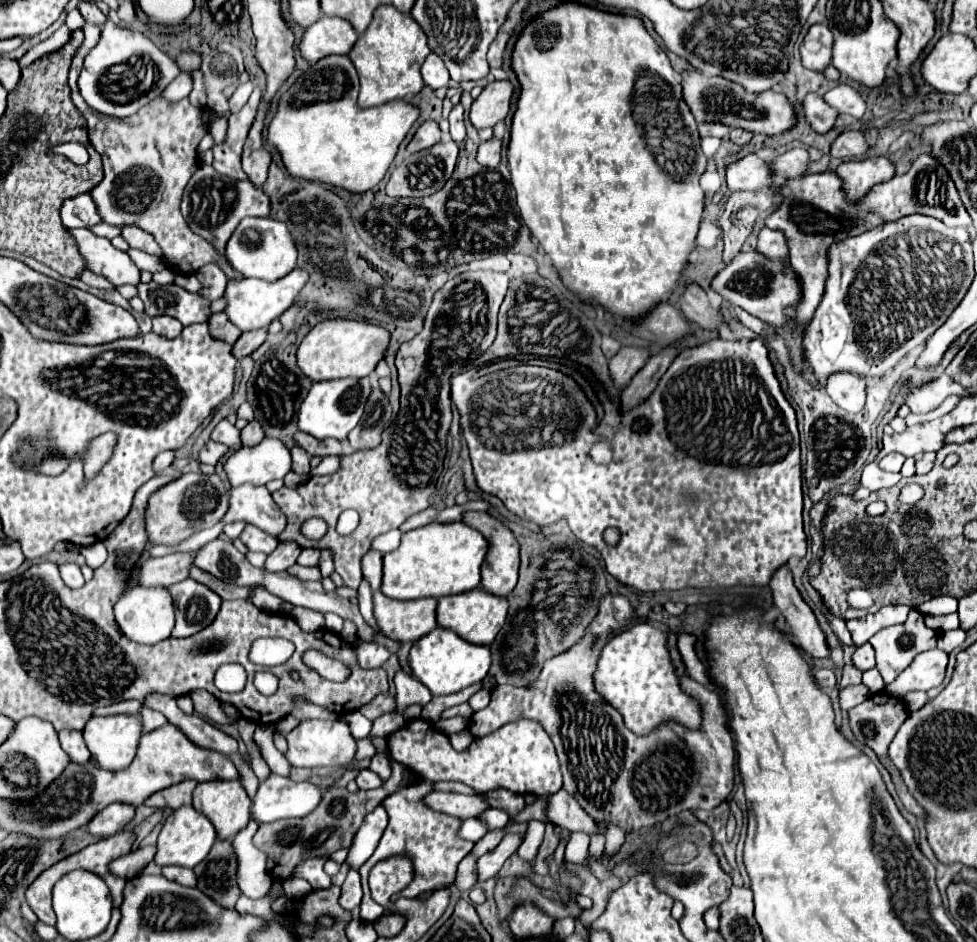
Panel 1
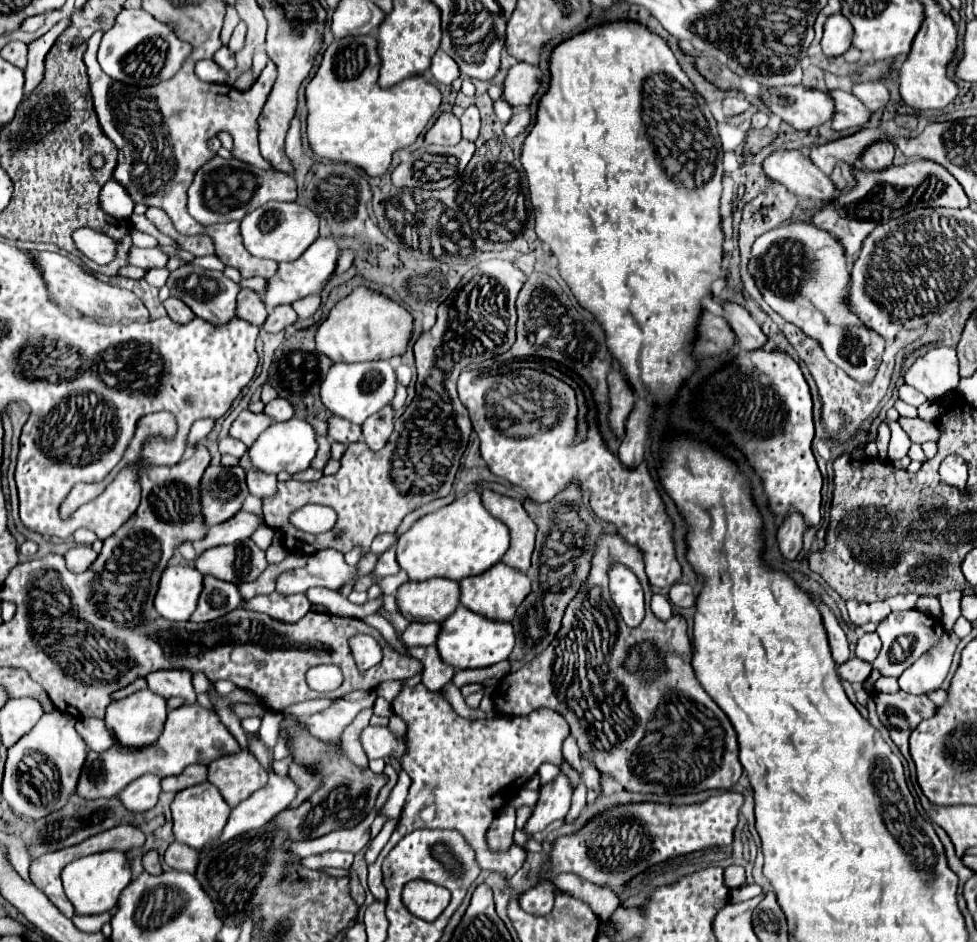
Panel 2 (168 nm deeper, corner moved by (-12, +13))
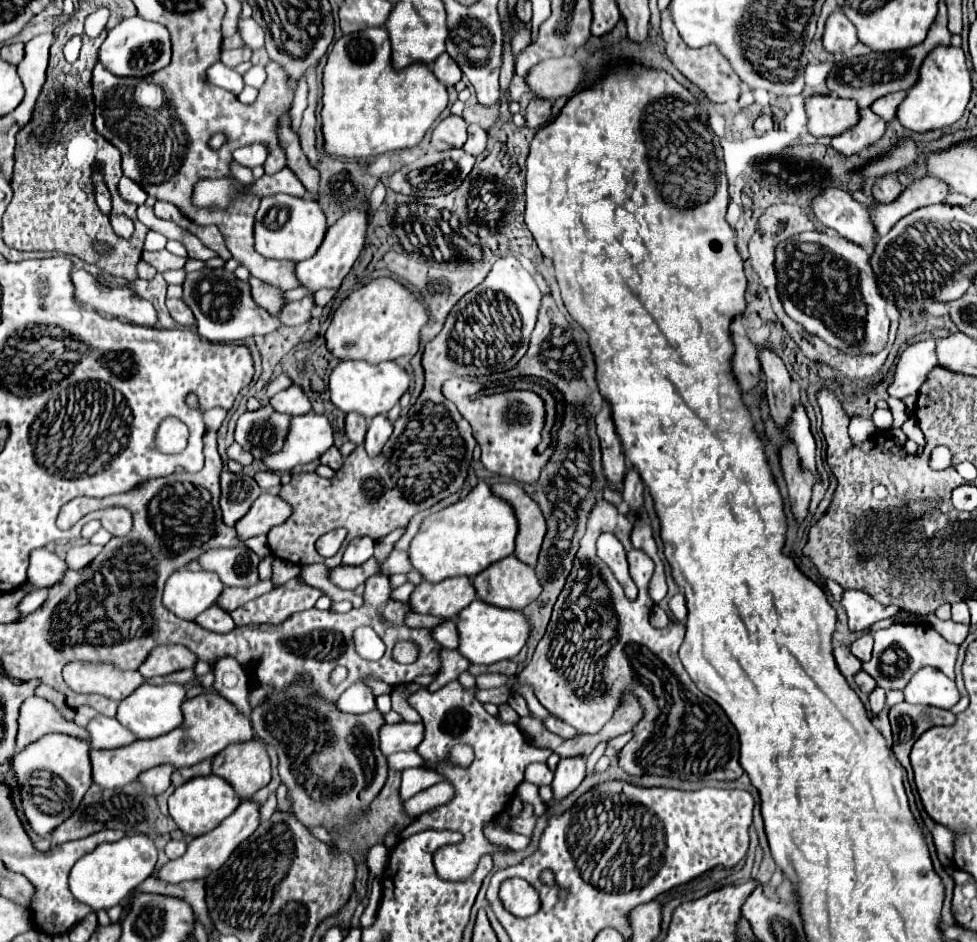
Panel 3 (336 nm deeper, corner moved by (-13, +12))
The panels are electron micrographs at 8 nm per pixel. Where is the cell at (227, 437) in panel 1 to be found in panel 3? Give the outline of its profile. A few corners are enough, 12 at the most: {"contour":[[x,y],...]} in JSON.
{"contour":[[271,406],[245,412],[235,440],[255,460],[283,446],[289,416]]}

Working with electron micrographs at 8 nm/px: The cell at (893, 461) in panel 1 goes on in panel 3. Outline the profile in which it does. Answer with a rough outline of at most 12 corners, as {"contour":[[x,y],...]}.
{"contour":[[877,408],[873,424],[879,430],[889,432],[893,426],[891,412]]}

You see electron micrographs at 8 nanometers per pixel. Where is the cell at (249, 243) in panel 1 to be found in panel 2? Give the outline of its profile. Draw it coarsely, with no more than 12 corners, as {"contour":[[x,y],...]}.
{"contour":[[270,201],[242,219],[244,247],[296,261],[318,239],[318,215]]}

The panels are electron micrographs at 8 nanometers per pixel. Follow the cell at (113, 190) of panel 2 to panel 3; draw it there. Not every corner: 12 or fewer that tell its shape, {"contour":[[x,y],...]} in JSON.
{"contour":[[119,180],[119,196],[141,206],[147,194],[137,182]]}

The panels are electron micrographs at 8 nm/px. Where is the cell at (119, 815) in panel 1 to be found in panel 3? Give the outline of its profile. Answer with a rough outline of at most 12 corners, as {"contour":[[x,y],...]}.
{"contour":[[157,766],[139,776],[147,796],[159,796],[171,784],[173,766]]}

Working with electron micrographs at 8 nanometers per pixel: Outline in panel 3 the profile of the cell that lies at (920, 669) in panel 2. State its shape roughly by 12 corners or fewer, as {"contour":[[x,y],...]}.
{"contour":[[921,668],[907,682],[905,702],[949,710],[959,692],[951,678]]}

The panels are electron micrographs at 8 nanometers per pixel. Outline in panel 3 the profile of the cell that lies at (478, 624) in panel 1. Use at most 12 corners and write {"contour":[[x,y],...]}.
{"contour":[[515,556],[473,578],[485,604],[523,610],[541,594]]}

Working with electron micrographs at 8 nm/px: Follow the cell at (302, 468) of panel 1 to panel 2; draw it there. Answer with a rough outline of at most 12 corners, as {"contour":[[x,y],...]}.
{"contour":[[318,437],[312,467],[324,469],[330,459],[328,437]]}

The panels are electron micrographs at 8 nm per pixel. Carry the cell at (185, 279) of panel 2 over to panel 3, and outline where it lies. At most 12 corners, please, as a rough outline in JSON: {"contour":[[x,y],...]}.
{"contour":[[223,268],[189,272],[197,332],[237,342],[281,326]]}

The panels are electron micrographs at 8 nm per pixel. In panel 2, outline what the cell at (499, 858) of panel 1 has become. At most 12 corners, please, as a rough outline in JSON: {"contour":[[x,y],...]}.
{"contour":[[562,771],[540,787],[524,831],[532,835],[570,811],[570,781]]}

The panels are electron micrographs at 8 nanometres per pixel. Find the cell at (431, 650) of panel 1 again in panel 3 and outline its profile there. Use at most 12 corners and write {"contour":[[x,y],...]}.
{"contour":[[473,600],[457,650],[471,664],[515,658],[529,636],[521,612]]}

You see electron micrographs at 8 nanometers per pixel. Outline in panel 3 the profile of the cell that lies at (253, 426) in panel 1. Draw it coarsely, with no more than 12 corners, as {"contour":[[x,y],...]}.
{"contour":[[289,386],[271,398],[277,412],[299,416],[311,412],[299,386]]}

